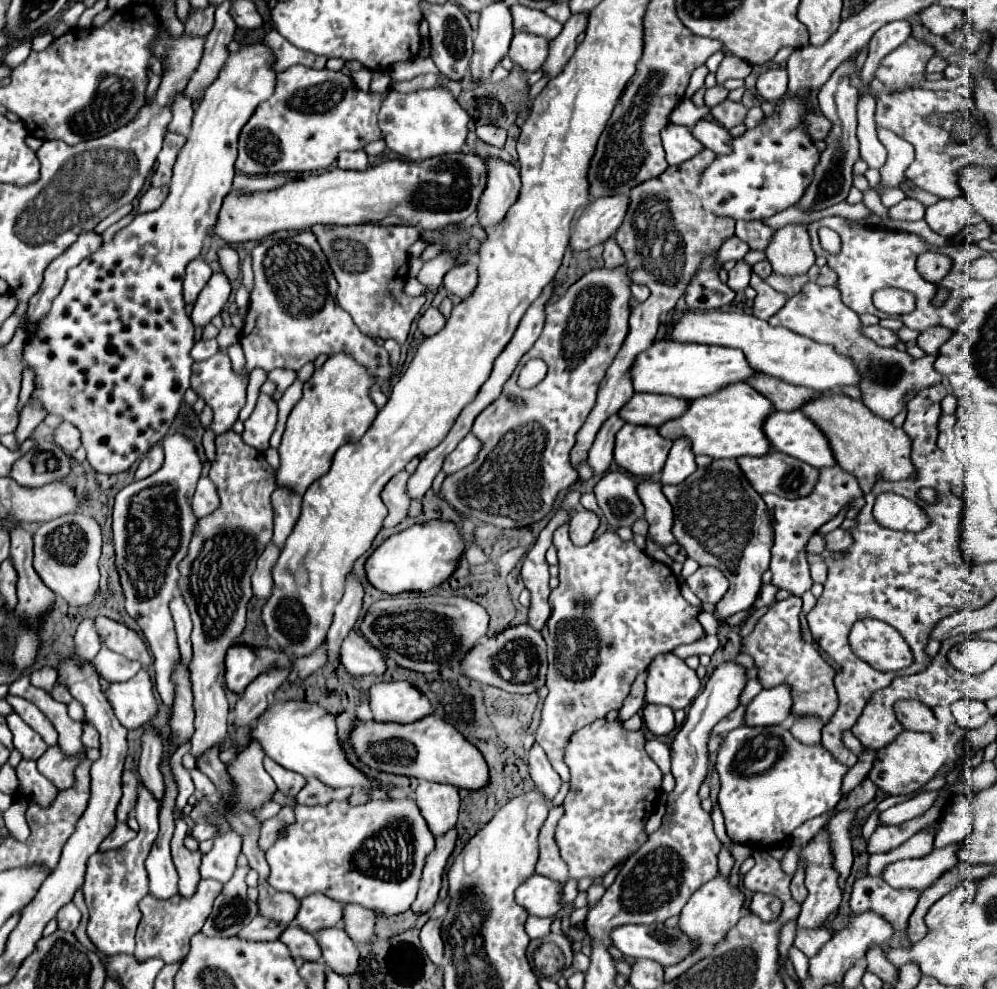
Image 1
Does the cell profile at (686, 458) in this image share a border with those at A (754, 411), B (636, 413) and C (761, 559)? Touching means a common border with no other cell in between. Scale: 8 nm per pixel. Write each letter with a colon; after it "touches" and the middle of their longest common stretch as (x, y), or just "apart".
A: touches (690, 443)
B: apart
C: touches (682, 480)

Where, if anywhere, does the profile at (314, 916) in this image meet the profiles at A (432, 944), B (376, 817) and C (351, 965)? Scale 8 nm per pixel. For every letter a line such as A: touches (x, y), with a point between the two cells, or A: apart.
A: apart
B: touches (324, 895)
C: touches (327, 927)

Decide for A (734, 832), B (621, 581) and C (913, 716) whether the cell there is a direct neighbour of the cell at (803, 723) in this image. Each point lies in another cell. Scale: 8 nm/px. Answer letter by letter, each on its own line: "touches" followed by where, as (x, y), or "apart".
A: touches (798, 740)
B: apart
C: apart

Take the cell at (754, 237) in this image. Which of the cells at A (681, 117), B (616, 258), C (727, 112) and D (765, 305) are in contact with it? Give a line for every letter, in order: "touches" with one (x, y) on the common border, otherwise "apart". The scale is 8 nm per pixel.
A: apart
B: apart
C: apart
D: apart

